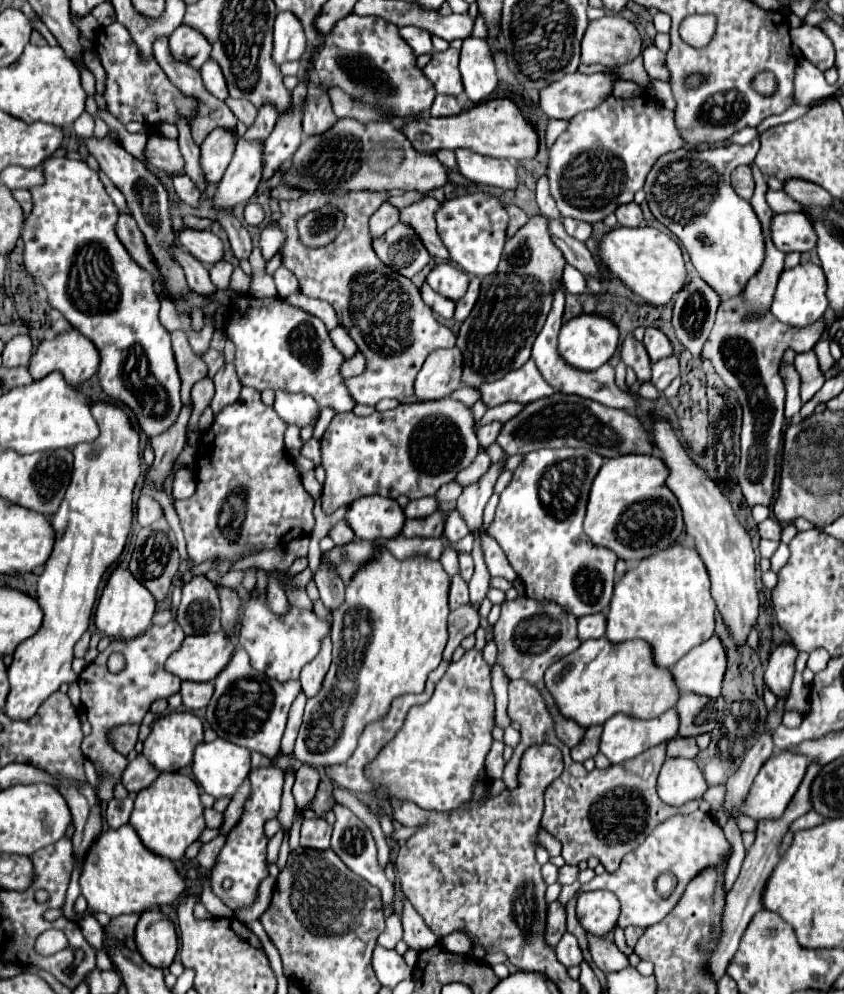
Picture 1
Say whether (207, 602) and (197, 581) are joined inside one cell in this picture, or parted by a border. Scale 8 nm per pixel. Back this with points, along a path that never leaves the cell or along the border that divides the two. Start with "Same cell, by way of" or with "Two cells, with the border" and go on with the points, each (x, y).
Same cell, by way of (200, 592)

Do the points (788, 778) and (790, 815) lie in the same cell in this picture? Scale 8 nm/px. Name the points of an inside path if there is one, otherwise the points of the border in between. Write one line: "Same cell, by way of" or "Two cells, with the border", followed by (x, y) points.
Two cells, with the border (757, 821), (782, 817), (794, 794), (798, 791), (811, 761)

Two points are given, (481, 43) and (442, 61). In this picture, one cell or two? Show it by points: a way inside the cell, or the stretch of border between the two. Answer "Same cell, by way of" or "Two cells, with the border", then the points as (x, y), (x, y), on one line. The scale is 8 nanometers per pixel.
Two cells, with the border (461, 50), (459, 69), (461, 72), (463, 82), (463, 96)

